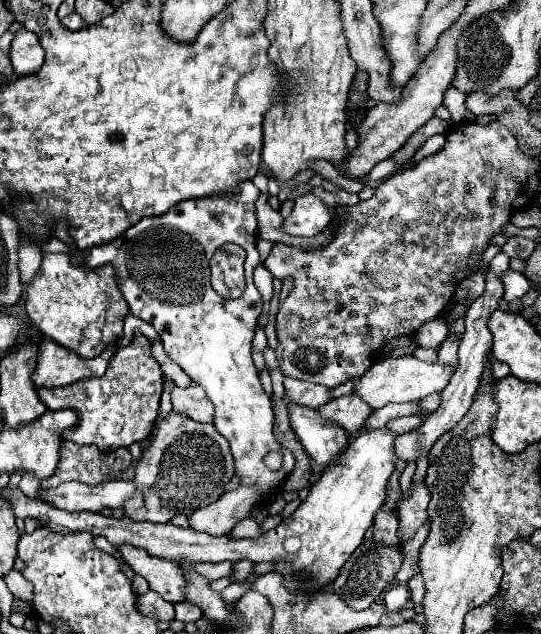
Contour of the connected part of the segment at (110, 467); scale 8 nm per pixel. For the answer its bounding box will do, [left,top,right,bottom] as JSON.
[41,440,133,489]

